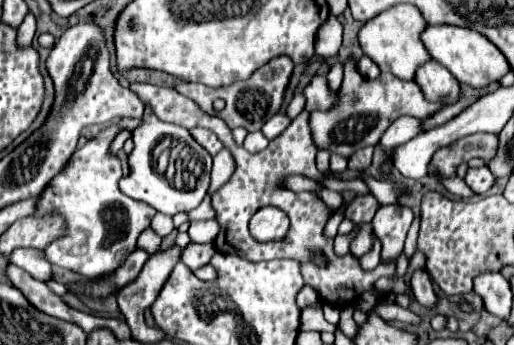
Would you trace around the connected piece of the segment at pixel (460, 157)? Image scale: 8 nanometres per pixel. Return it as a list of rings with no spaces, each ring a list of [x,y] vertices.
[[[472,134],[464,136],[444,148],[440,148],[434,158],[432,166],[440,172],[440,176],[454,176],[456,168],[472,158],[482,158],[484,164],[490,164],[490,160],[496,156],[498,148],[498,136],[496,134]]]

